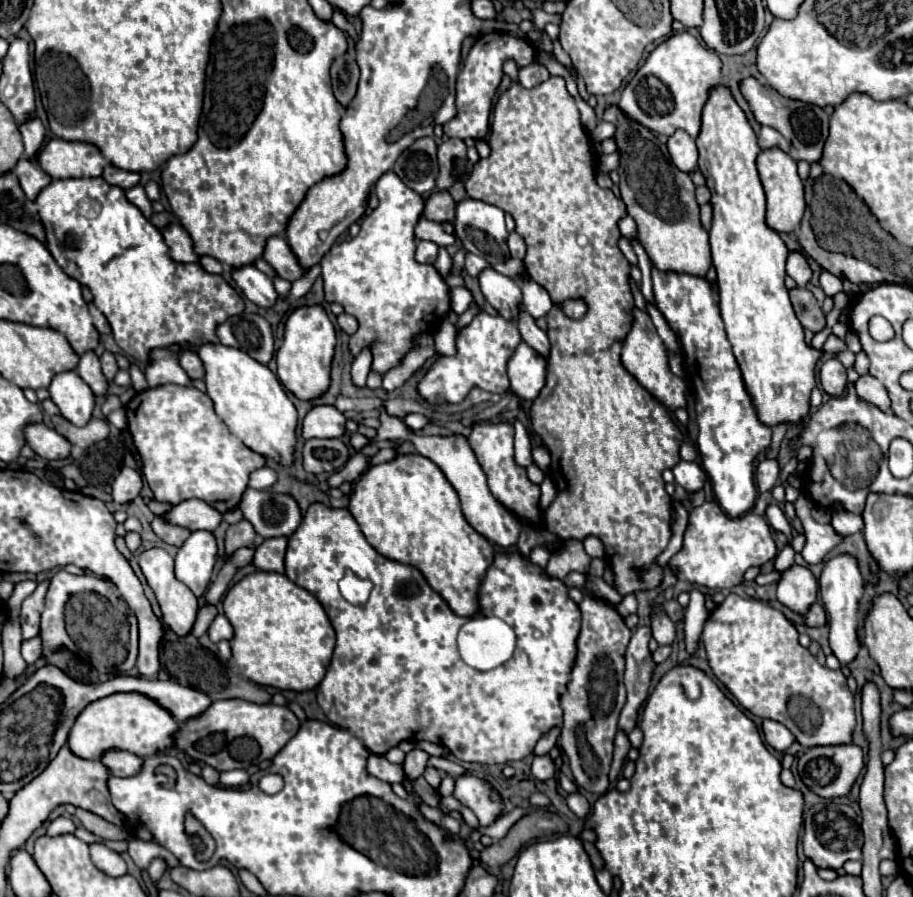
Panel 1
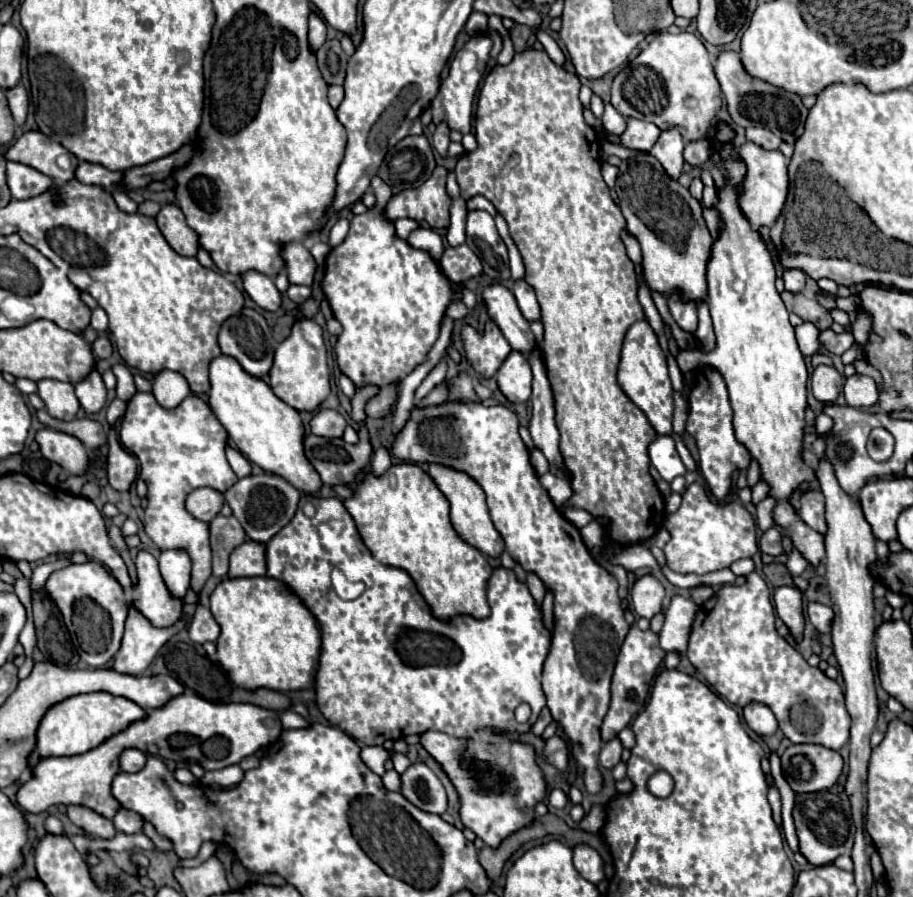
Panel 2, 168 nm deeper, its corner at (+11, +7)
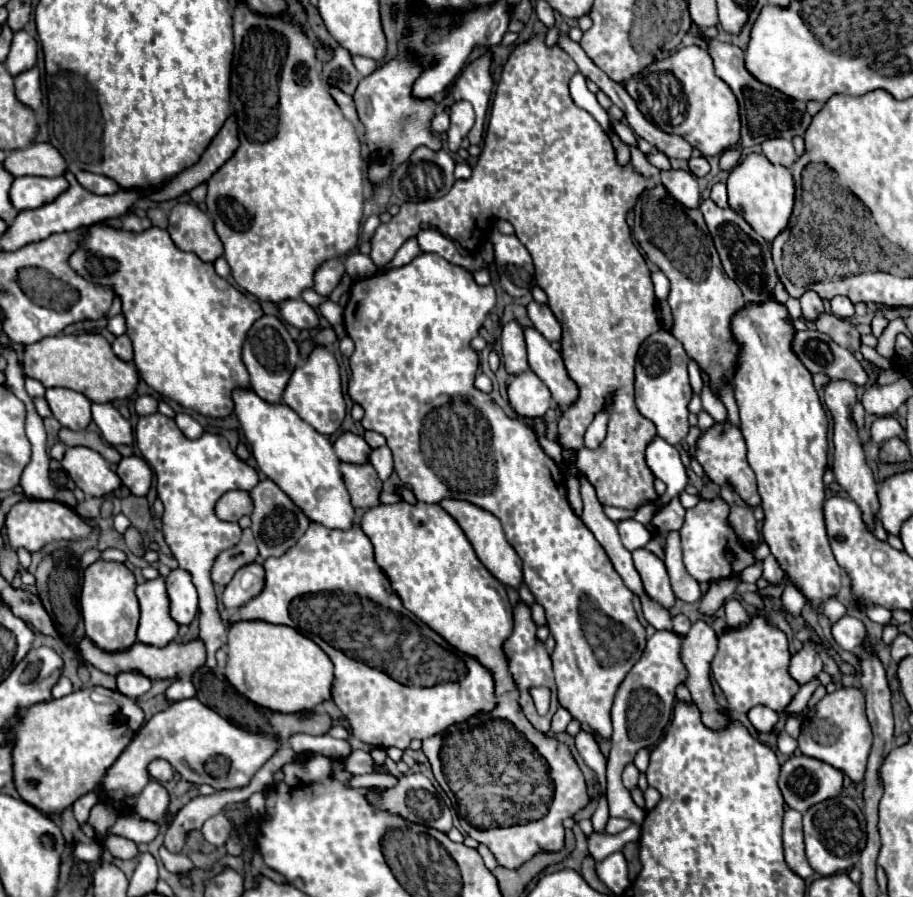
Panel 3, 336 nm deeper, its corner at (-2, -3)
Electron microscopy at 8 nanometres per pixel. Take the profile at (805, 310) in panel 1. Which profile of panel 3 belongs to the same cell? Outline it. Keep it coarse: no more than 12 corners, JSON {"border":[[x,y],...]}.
{"border":[[822,313],[814,321],[840,347],[858,351],[860,333],[848,319]]}

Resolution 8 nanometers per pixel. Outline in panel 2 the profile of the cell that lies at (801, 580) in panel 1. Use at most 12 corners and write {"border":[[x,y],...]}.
{"border":[[797,587],[775,591],[775,609],[791,635],[803,639],[803,605]]}

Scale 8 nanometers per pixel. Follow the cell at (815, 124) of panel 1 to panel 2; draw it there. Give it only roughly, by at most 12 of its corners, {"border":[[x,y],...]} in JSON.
{"border":[[735,51],[713,61],[739,127],[765,127],[795,143],[801,97],[751,77]]}

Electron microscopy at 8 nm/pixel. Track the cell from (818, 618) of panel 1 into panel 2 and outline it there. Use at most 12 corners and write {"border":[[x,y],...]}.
{"border":[[809,603],[809,621],[831,635],[833,609]]}

